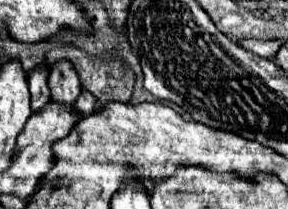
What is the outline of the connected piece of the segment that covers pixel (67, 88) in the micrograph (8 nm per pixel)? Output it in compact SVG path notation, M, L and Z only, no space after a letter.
M68 61L58 63L50 71L48 87L52 93L52 101L64 103L66 107L72 107L72 103L76 103L76 99L80 97L80 91L82 91L78 77L76 77L76 71L72 69L72 65Z

